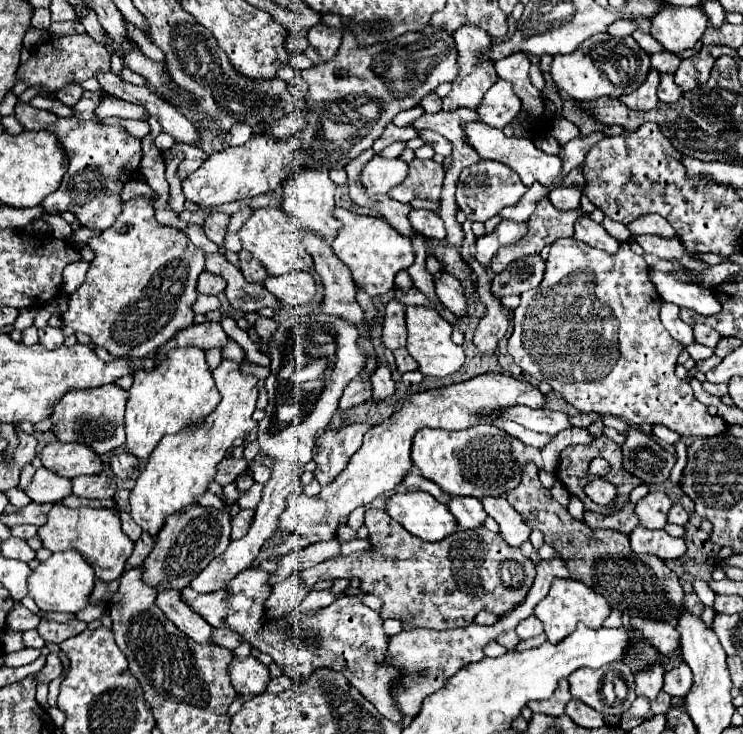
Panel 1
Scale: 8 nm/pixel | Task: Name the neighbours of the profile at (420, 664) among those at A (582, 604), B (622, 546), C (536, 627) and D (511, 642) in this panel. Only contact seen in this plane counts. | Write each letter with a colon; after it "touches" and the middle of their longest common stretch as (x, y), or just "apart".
A: touches (548, 591)
B: touches (564, 565)
C: touches (522, 619)
D: touches (504, 632)

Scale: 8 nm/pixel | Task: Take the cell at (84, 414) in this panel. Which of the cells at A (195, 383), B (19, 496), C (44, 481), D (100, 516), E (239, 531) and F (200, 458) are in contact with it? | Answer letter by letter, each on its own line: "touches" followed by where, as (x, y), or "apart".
A: touches (123, 418)
B: apart
C: apart
D: apart
E: apart
F: apart

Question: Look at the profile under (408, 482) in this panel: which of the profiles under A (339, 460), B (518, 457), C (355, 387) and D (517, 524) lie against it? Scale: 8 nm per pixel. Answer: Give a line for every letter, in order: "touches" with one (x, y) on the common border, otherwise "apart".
A: apart
B: touches (434, 483)
C: apart
D: apart

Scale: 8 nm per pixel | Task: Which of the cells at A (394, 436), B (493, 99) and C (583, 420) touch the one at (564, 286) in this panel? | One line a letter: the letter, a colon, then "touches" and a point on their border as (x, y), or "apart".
A: touches (532, 380)
B: apart
C: touches (592, 412)

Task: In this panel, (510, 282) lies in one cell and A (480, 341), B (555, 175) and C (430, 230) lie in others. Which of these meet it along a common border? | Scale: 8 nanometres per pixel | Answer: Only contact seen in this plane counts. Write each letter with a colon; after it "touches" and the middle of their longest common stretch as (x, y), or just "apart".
A: touches (490, 289)
B: apart
C: apart

